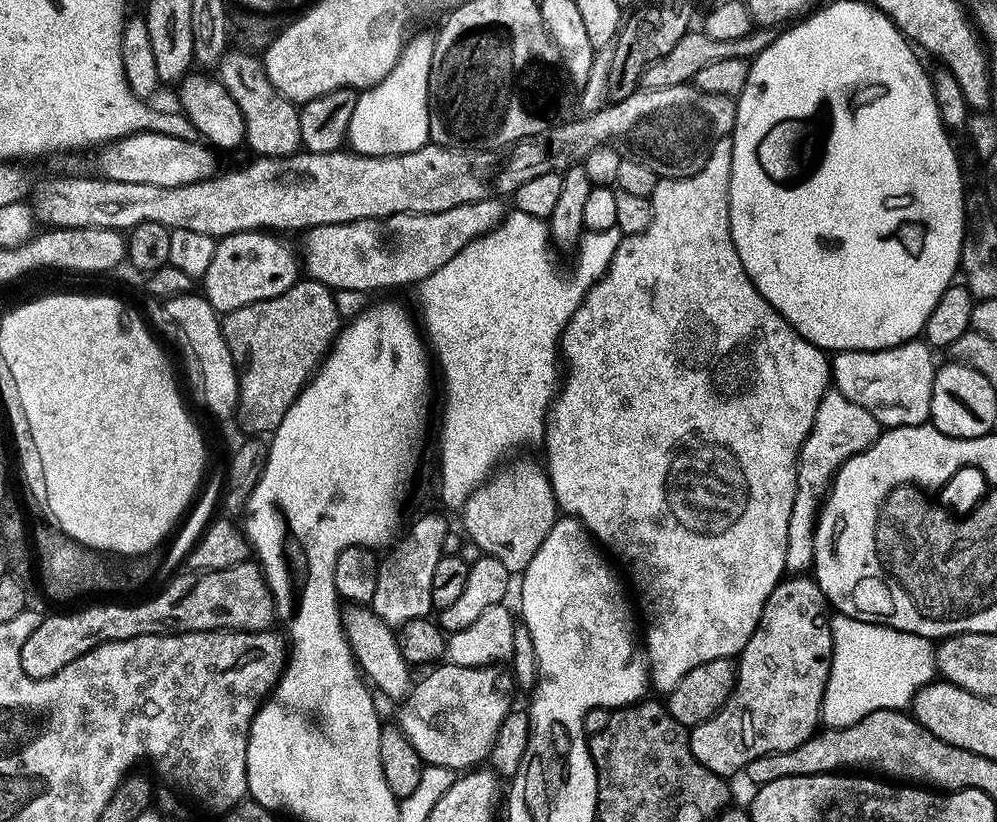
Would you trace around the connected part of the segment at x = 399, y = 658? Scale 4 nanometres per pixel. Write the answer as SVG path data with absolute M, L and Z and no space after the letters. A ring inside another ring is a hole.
M368 606L345 607L342 612L342 623L351 655L355 656L361 673L371 681L375 691L379 695L381 692L382 695L389 696L390 699L396 700L395 702L403 701L413 687L414 676L408 673L410 663L403 656L403 650L399 648L394 629L386 622L382 622L382 618L375 616Z

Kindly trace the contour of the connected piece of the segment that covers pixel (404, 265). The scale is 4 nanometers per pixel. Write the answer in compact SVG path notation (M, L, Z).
M499 199L479 200L477 204L454 206L441 212L403 212L397 216L385 216L379 220L355 220L341 224L322 224L307 229L308 257L303 257L302 268L311 279L322 282L327 288L340 292L369 294L375 288L400 288L403 284L419 285L427 276L434 274L458 250L462 250L479 236L495 228L506 215Z

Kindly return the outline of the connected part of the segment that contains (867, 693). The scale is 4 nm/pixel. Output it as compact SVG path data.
M832 616L832 665L820 707L820 719L829 728L845 728L874 710L904 710L916 691L933 683L934 648L923 636L899 632L884 624L867 624L849 616Z

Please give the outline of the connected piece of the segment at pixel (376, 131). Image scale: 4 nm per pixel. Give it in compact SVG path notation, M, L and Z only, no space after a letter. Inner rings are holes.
M413 35L410 42L405 43L404 53L390 74L357 95L348 127L347 143L351 151L361 156L397 156L429 143L428 79L432 69L433 43L431 35Z

